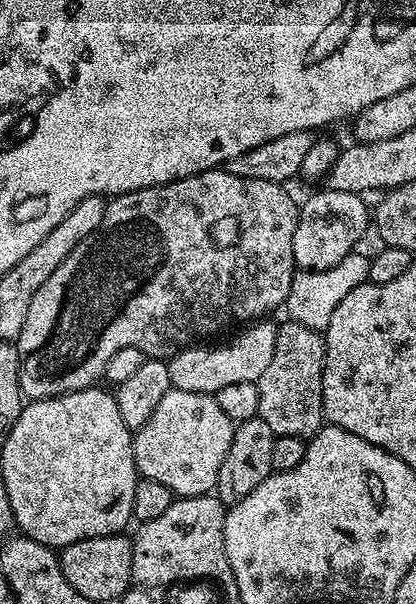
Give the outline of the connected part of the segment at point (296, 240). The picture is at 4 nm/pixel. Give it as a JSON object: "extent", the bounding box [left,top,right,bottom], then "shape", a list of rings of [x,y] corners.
{"extent":[293,188,369,270],"shape":[[[322,188],[307,203],[299,206],[297,228],[293,232],[293,256],[300,270],[333,268],[356,249],[359,237],[369,230],[369,206],[360,195]]]}

